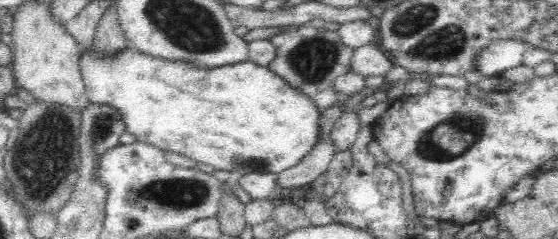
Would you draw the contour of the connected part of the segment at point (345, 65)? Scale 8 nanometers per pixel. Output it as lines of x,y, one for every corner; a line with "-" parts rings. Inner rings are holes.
312,25
286,30
278,35
275,34
270,40
278,50
276,61
267,65
270,71
284,78
288,84
306,92
316,102
320,111
339,99
341,95
334,86
334,79
352,70
352,61
357,47
346,45
338,31
329,31
324,27
315,28

